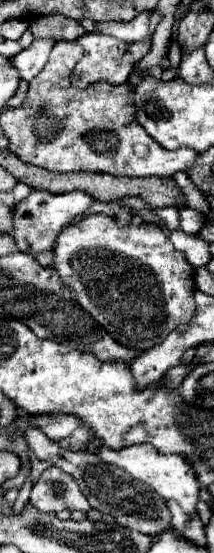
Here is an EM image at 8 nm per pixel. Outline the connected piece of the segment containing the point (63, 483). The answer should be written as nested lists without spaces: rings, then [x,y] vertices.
[[[57,466],[47,468],[41,478],[33,484],[29,502],[31,506],[37,506],[37,510],[47,514],[55,514],[65,508],[81,512],[87,512],[91,508],[87,498],[81,494],[75,478],[71,474],[65,474]]]

